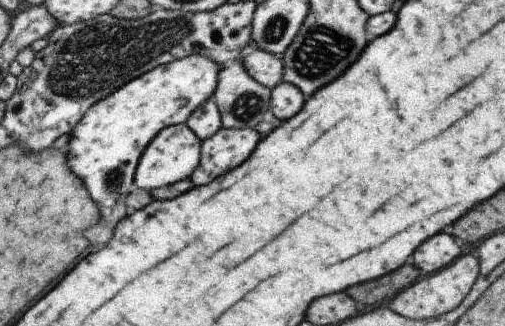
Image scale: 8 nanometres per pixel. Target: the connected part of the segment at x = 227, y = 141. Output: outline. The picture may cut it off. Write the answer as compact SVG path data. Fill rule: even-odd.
M222 128L214 137L204 141L201 165L193 173L195 185L207 185L219 175L235 169L255 151L259 143L259 133L255 129Z

